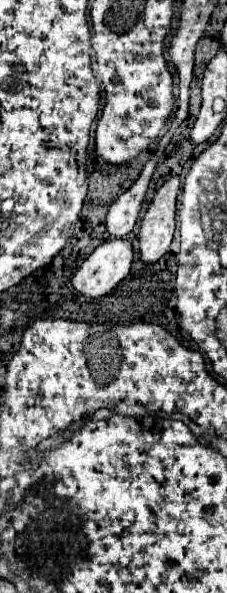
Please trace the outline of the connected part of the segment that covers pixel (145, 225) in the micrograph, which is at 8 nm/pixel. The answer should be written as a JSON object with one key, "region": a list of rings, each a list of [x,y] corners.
{"region":[[[172,176],[164,186],[156,192],[154,200],[150,202],[138,232],[138,250],[140,260],[144,264],[158,262],[172,242],[174,226],[176,226],[176,196],[180,190],[178,176]]]}

